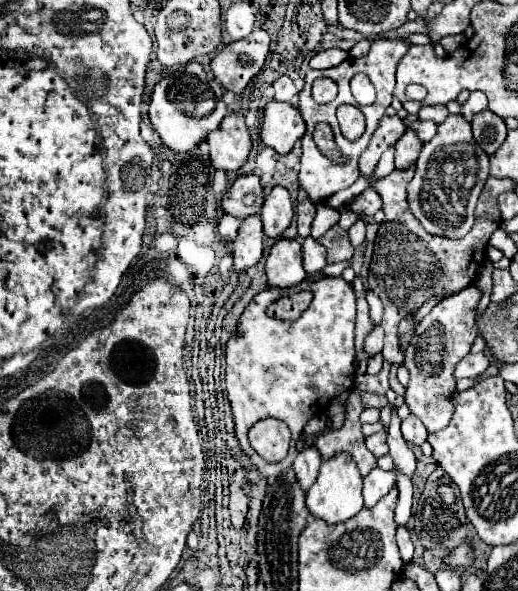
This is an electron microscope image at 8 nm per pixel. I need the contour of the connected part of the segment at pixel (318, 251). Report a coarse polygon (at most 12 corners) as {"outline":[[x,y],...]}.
{"outline":[[311,236],[303,240],[303,268],[325,268],[325,248]]}

